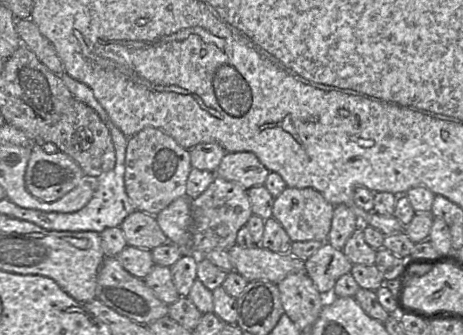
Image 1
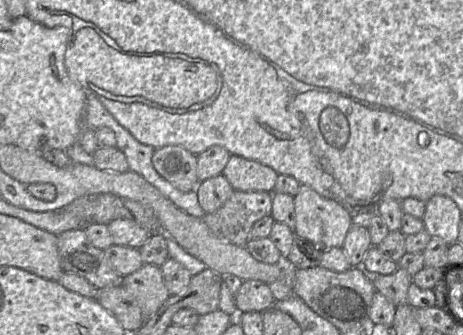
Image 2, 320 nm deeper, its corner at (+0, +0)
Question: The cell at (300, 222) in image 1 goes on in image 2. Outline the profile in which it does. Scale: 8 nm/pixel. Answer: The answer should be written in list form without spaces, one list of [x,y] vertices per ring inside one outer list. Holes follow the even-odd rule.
[[[301,185],[298,193],[294,196],[294,209],[294,235],[297,239],[308,240],[322,251],[331,248],[342,248],[345,237],[353,226],[353,215],[344,207],[334,200],[322,197],[312,188]]]

